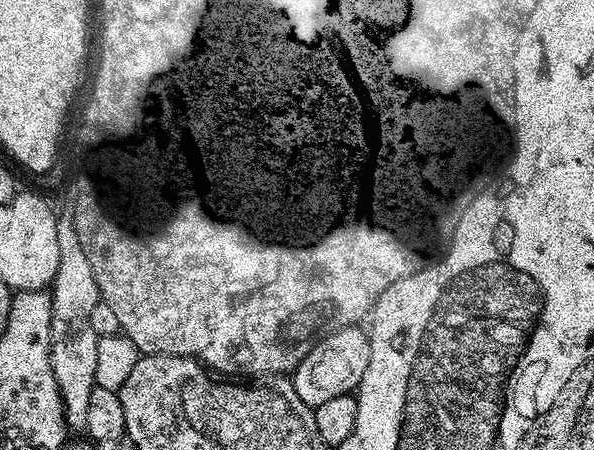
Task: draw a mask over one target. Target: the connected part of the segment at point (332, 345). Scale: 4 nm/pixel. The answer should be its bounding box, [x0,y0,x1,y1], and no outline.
[292,332,370,409]

